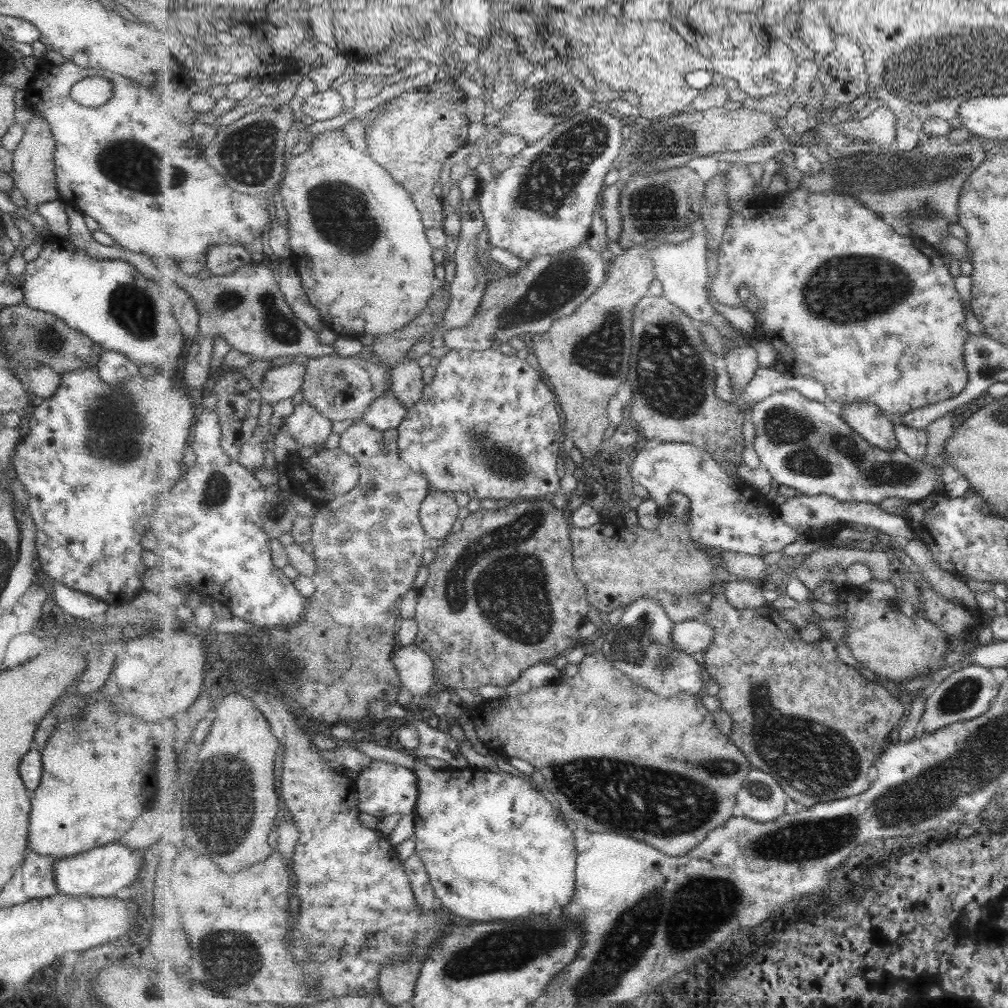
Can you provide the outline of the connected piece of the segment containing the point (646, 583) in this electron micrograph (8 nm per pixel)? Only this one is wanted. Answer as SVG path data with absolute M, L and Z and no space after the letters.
M680 493L669 496L667 509L661 511L661 522L657 528L647 530L637 525L631 529L617 530L612 517L605 518L589 528L571 526L570 537L574 542L574 568L578 578L586 586L590 603L600 612L610 613L615 608L627 608L639 599L657 599L674 623L682 623L703 617L710 609L709 592L713 585L724 583L720 575L720 562L716 552L694 541L690 533L691 500Z

